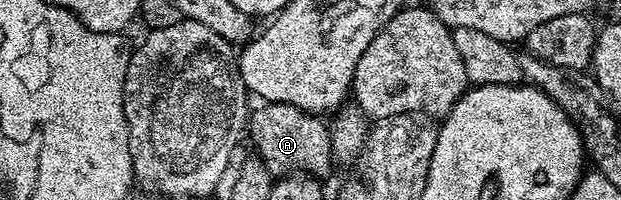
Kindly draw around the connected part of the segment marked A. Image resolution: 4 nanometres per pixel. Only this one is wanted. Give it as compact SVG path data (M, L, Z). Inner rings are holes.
M268 102L260 105L261 109L254 111L249 117L247 125L248 139L253 139L257 143L256 155L264 164L267 165L274 177L280 178L288 176L291 172L306 172L308 176L316 178L325 178L325 175L332 170L335 165L335 157L333 155L333 147L331 146L331 138L329 137L330 127L325 124L320 115L304 112L299 110L299 106L291 106L290 104L270 104Z

